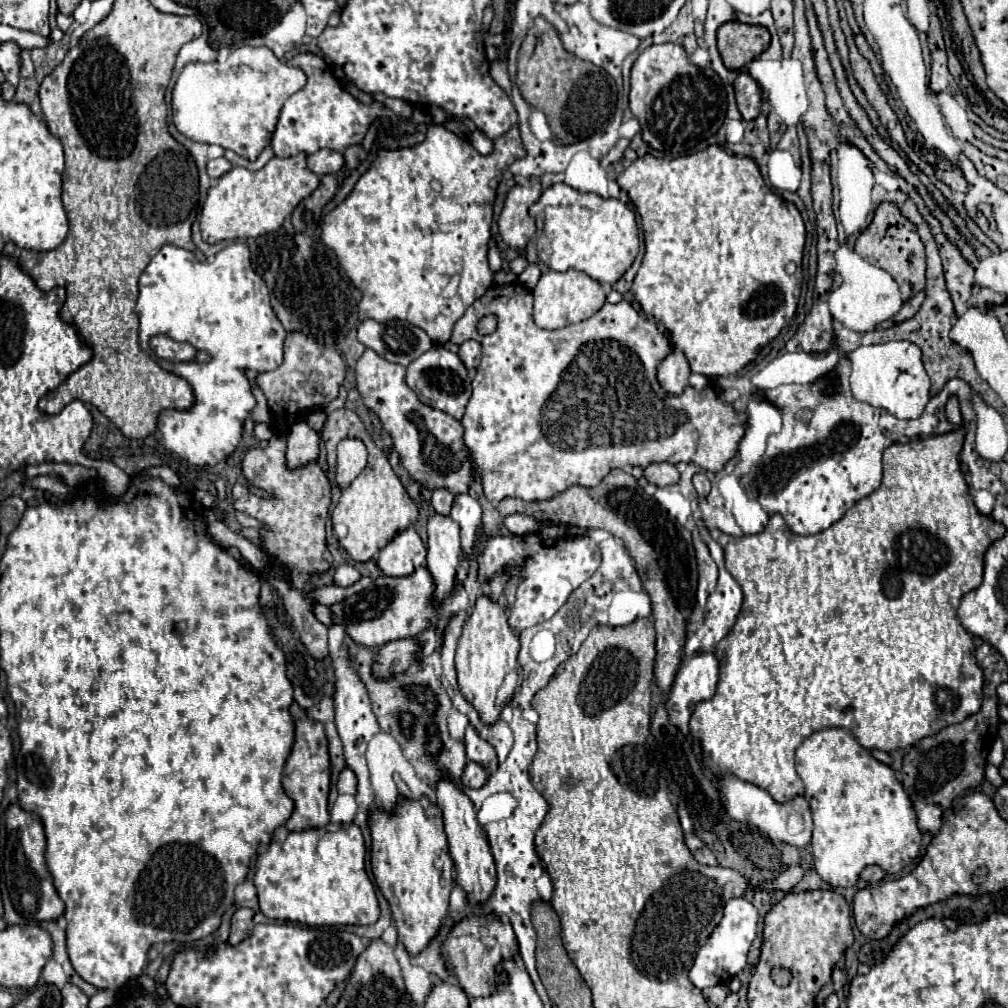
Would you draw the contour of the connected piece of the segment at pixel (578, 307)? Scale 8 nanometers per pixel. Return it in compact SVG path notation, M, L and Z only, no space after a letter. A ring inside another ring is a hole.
M567 270L565 274L563 272L543 274L537 286L533 288L533 296L535 296L535 310L533 310L535 324L545 330L555 330L555 328L563 328L563 326L587 320L593 314L597 314L603 308L607 294L603 286L591 276L587 276L585 272Z

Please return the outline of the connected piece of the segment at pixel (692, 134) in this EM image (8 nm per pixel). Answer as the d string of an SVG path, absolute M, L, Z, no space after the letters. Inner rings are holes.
M665 42L659 46L653 44L639 54L639 58L635 60L635 64L631 68L629 102L631 102L633 116L641 124L643 140L651 148L661 150L661 152L671 154L671 156L687 156L687 154L693 154L693 152L707 148L709 140L721 128L721 124L725 120L725 112L727 112L725 88L723 88L723 82L717 76L717 72L713 72L711 68L695 66L689 60L685 48L681 48L681 44L673 44L673 42Z

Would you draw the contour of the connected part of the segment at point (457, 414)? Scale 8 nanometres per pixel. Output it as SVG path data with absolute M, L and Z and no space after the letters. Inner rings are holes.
M433 346L429 352L419 356L417 360L413 360L413 364L409 364L409 368L407 368L407 386L417 392L421 402L425 400L427 404L431 404L437 410L447 412L455 420L463 418L465 404L471 396L471 380L467 378L467 368L457 358L457 354L445 350L443 346Z

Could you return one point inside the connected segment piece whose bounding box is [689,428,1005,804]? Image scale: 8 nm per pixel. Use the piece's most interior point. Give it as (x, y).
(856, 627)

